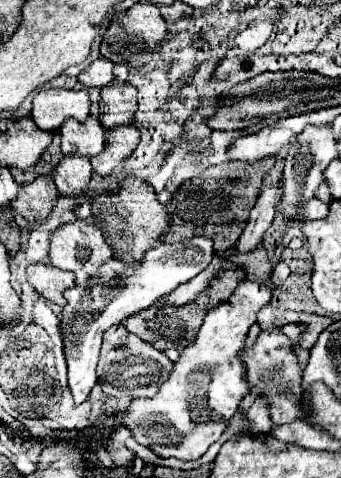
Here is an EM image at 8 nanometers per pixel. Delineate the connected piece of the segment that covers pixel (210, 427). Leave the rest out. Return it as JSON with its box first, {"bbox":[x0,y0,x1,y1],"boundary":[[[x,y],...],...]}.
{"bbox":[123,262,290,461],"boundary":[[[279,262],[271,272],[270,285],[241,281],[227,301],[205,315],[195,343],[181,351],[171,377],[163,383],[159,393],[151,399],[131,401],[123,423],[131,429],[137,443],[149,447],[159,457],[195,461],[221,437],[231,417],[239,411],[239,403],[249,395],[245,365],[239,359],[247,331],[257,321],[257,311],[269,303],[275,287],[290,273],[285,263]]]}

